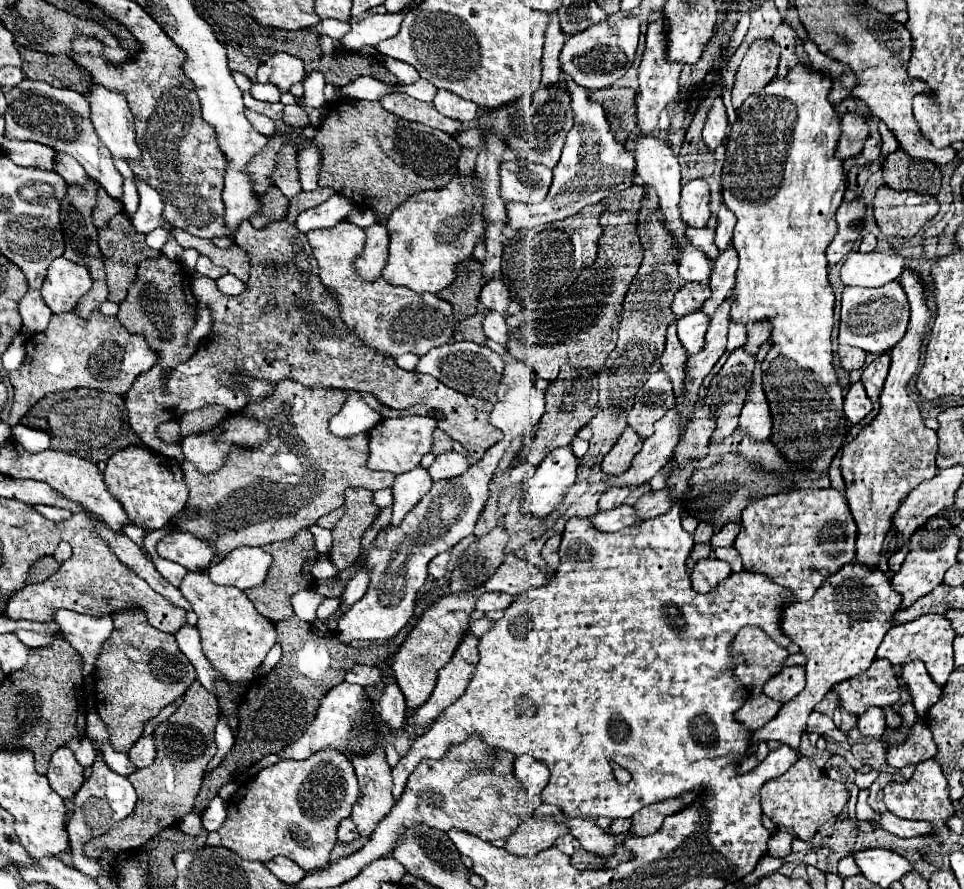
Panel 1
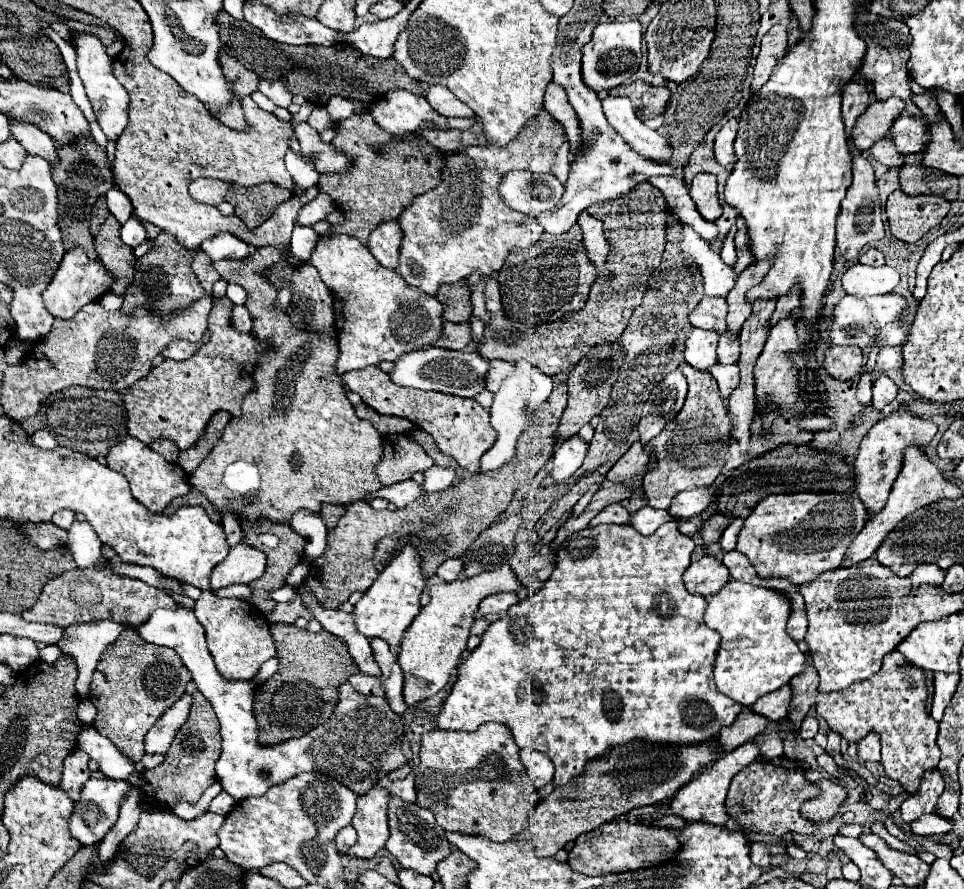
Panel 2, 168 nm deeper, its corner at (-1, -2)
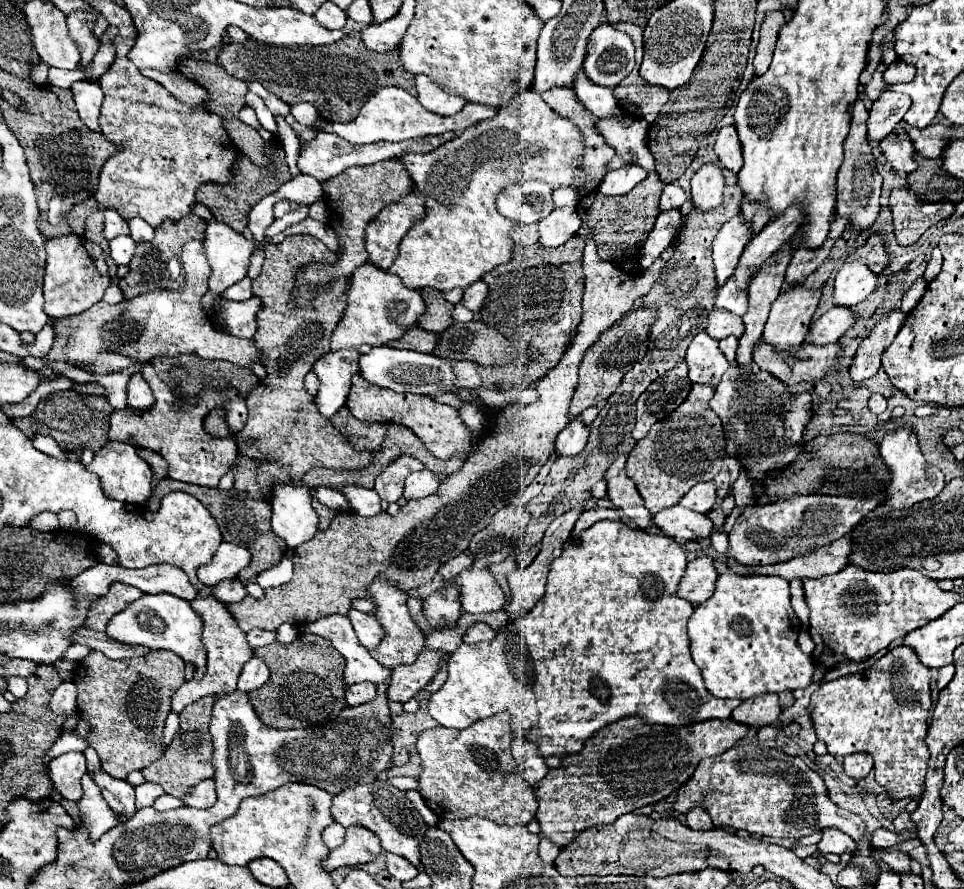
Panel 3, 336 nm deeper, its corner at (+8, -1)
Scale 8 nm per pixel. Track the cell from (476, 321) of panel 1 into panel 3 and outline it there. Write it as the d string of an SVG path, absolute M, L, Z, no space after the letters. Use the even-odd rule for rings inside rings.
M412 327L408 331L408 335L404 335L404 339L392 343L400 349L412 349L412 351L422 351L422 353L432 353L436 349L438 343L438 333L432 331L424 331L420 327Z

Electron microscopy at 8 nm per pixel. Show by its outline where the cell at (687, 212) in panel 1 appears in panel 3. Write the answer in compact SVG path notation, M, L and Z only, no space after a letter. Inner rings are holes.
M702 165L694 173L690 185L692 185L690 197L692 197L692 205L694 205L696 211L706 213L710 209L716 209L722 203L724 177L722 177L720 167L716 167L716 165Z

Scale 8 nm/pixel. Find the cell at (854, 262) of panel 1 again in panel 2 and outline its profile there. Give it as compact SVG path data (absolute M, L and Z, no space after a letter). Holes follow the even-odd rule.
M853 264L843 274L843 290L853 296L879 296L889 294L899 284L899 274L891 266L865 266L865 264Z

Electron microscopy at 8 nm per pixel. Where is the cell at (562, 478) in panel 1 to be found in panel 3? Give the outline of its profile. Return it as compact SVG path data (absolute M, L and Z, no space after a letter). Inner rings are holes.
M576 417L558 433L554 451L560 457L576 457L586 447L586 439L588 439L588 427Z

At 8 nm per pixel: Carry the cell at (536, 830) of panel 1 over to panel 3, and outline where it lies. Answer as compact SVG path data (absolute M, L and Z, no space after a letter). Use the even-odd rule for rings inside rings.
M636 717L600 729L584 743L580 753L562 759L560 769L550 771L534 785L538 801L536 821L540 825L538 835L558 847L566 847L584 829L612 823L624 813L668 797L688 781L702 757L716 757L728 751L748 729L748 725L734 721L702 721L686 727L666 727L642 723Z

